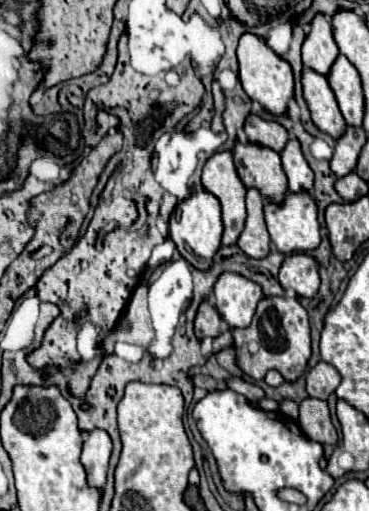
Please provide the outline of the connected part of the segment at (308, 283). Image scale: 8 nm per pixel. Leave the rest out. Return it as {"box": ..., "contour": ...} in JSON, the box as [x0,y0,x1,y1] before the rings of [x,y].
{"box":[279,253,319,299],"contour":[[[295,253],[285,257],[279,273],[281,287],[293,289],[297,297],[311,299],[319,289],[319,273],[317,263],[307,253]]]}

